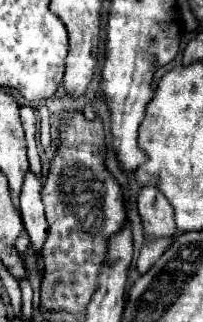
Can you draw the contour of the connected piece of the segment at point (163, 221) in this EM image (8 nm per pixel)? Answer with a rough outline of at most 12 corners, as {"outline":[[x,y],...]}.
{"outline":[[155,187],[137,207],[147,241],[177,233],[173,207]]}

